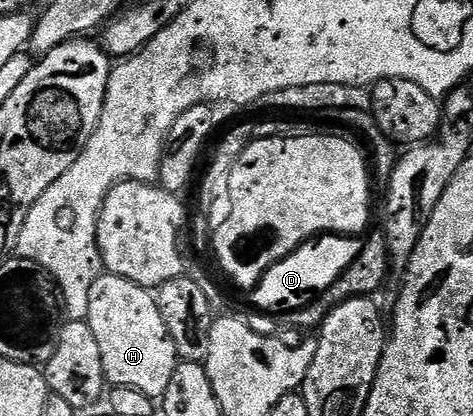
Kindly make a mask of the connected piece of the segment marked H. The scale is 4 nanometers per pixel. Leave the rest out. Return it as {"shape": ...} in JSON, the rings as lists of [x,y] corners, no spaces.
{"shape":[[[104,272],[89,291],[86,322],[97,338],[97,348],[101,350],[104,378],[112,386],[133,387],[145,391],[150,397],[162,398],[181,358],[173,347],[165,319],[161,319],[156,294],[129,279]]]}

